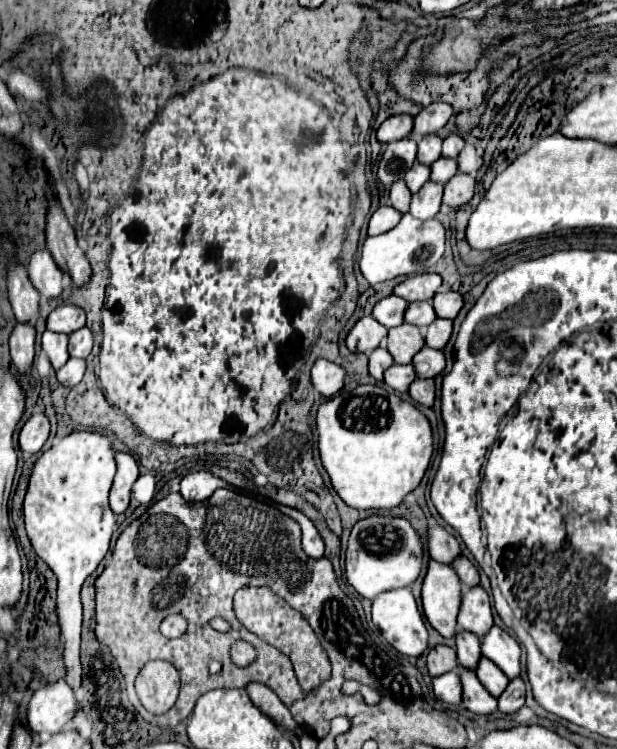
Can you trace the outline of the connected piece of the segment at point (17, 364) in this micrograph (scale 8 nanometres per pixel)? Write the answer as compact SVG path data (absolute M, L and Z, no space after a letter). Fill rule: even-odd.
M16 324L14 332L10 336L10 354L12 364L18 370L20 376L28 372L34 358L34 328L30 324Z

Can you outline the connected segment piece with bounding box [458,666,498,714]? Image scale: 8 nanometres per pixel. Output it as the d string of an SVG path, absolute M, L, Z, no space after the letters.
M458 666L460 682L462 682L462 706L474 714L492 714L498 706L496 698L484 690L474 670Z

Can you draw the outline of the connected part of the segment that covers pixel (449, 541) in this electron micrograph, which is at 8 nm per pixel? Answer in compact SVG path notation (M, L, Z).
M430 524L426 530L426 546L428 546L428 554L444 564L452 564L452 558L456 558L456 554L460 554L460 544L456 542L456 538L446 532L440 524Z

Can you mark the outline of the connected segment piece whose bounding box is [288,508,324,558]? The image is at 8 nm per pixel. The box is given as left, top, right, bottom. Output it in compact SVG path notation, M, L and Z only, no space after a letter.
M288 508L288 516L294 518L294 520L300 524L300 528L302 528L302 550L304 550L310 558L322 558L322 556L324 556L324 542L322 542L322 538L318 536L318 532L316 532L312 520L308 520L302 512L292 510L292 508Z

